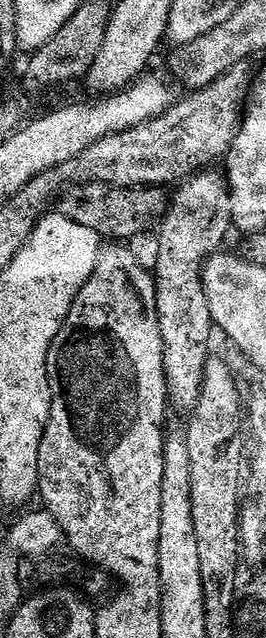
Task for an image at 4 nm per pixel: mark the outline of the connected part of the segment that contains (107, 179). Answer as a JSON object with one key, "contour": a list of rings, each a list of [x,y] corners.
{"contour":[[[235,70],[228,71],[215,83],[192,91],[188,100],[180,99],[155,120],[101,138],[101,142],[93,142],[89,150],[69,162],[34,176],[18,192],[18,199],[28,200],[31,204],[43,204],[53,199],[55,192],[62,190],[63,184],[71,184],[74,180],[88,180],[91,184],[124,190],[163,188],[166,184],[179,186],[195,173],[210,169],[214,160],[219,162],[226,157],[243,122],[249,88],[245,82],[243,85],[237,73]]]}

